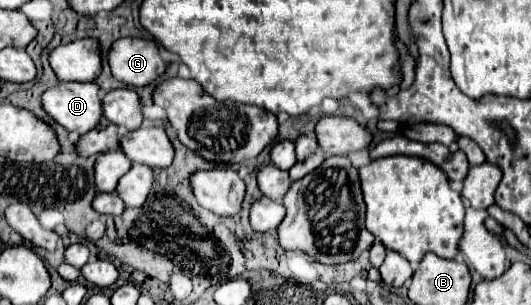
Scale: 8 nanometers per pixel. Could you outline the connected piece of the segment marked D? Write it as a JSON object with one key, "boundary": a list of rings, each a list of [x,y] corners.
{"boundary":[[[59,83],[43,93],[45,111],[69,133],[85,135],[103,119],[97,83]]]}

